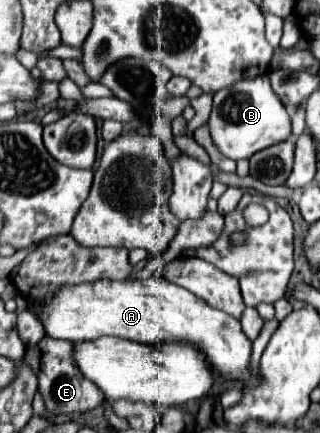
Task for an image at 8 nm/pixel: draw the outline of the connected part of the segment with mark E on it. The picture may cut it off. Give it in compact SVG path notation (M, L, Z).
M43 337L37 345L27 347L23 355L23 365L29 365L39 379L39 391L45 399L45 409L51 415L69 415L69 413L85 413L103 403L105 395L97 385L91 385L73 359L73 343L57 341L51 337Z

